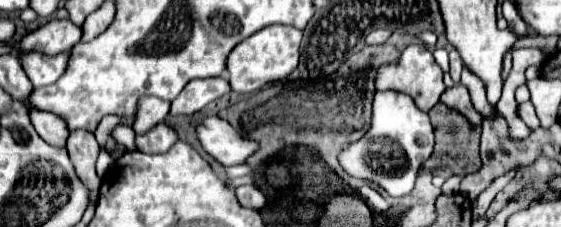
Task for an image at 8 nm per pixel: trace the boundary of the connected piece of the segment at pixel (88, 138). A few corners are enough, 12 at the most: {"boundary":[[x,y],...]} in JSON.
{"boundary":[[72,130],[70,160],[90,190],[102,182],[96,174],[98,146],[92,132]]}

